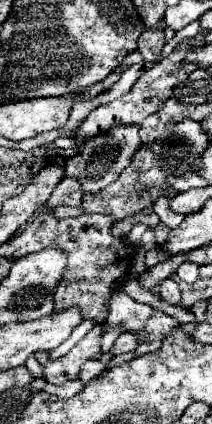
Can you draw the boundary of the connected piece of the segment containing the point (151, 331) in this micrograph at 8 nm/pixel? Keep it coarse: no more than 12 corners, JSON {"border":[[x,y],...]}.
{"border":[[154,310],[136,334],[136,350],[113,357],[114,362],[134,359],[158,350],[162,338],[178,328],[176,318]]}

